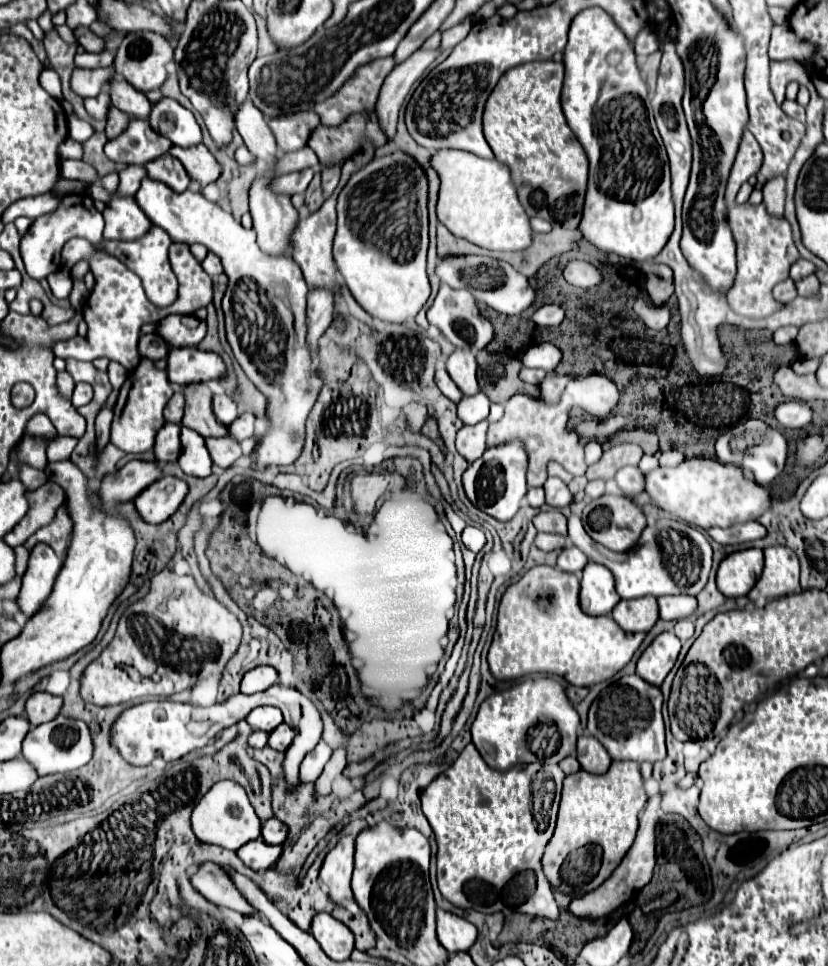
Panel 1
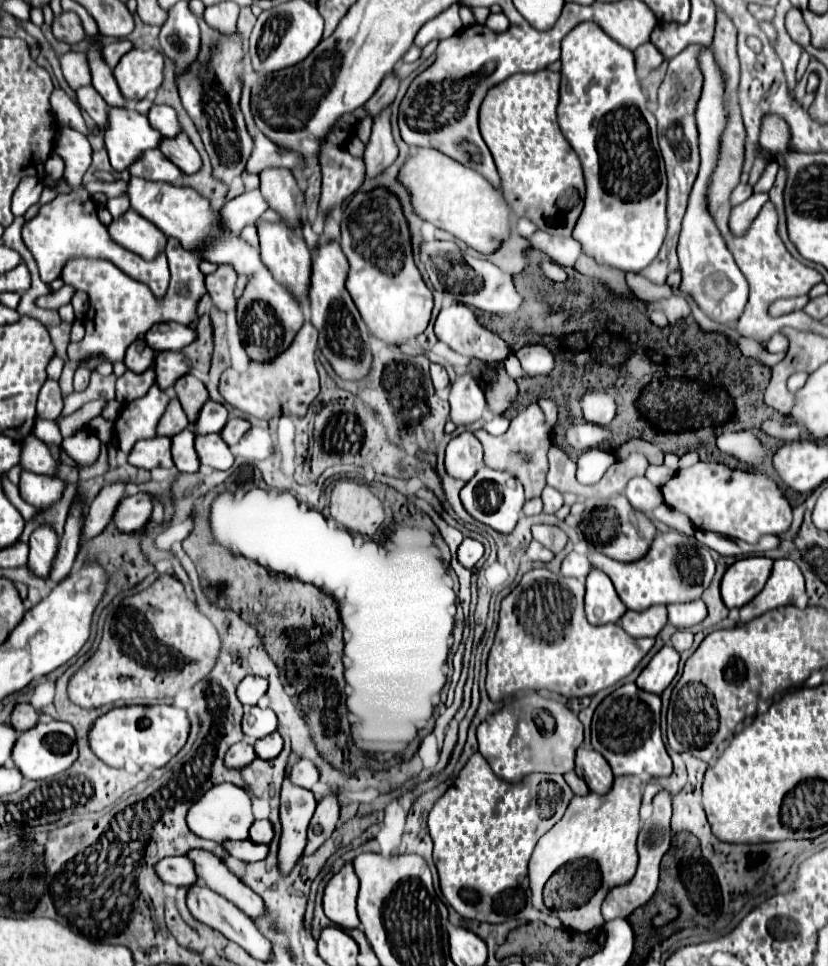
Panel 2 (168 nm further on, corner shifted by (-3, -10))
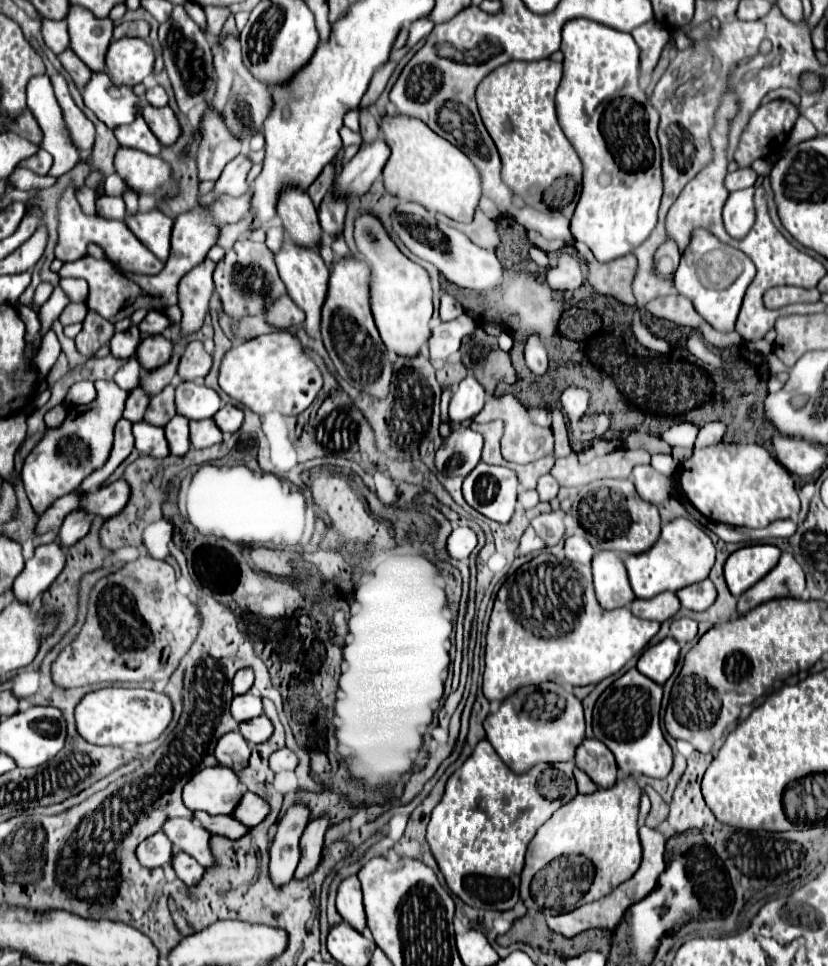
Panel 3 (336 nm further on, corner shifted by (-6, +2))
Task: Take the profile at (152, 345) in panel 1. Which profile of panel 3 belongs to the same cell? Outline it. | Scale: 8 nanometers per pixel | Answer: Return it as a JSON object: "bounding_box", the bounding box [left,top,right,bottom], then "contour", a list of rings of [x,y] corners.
{"bounding_box":[110,325,140,359],"contour":[[[130,325],[130,329],[122,333],[114,333],[110,339],[110,353],[120,359],[128,359],[136,353],[136,345],[140,343],[140,331],[136,325]]]}

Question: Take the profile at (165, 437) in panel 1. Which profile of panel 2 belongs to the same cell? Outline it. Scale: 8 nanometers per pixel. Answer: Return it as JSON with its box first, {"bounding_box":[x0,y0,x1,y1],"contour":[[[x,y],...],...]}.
{"bounding_box":[129,437,173,469],"contour":[[[153,437],[139,441],[129,455],[129,463],[141,469],[155,469],[155,467],[173,467],[171,459],[171,439],[169,437]]]}

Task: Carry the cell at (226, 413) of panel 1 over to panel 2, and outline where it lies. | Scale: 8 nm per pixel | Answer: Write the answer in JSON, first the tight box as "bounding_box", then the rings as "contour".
{"bounding_box":[195,399,229,433],"contour":[[[209,399],[209,403],[205,403],[205,407],[201,409],[195,433],[221,433],[221,427],[225,427],[227,419],[229,419],[229,413],[225,405]]]}

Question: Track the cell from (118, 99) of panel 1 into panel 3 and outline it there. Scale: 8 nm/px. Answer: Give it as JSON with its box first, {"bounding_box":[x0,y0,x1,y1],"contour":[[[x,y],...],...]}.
{"bounding_box":[68,5,114,71],"contour":[[[70,5],[68,15],[68,35],[70,49],[92,69],[104,71],[104,55],[112,41],[114,23],[110,17],[96,19],[86,7]]]}

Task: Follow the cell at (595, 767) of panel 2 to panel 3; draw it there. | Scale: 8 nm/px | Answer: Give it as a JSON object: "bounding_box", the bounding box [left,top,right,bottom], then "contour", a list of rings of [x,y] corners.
{"bounding_box":[574,739,616,789],"contour":[[[584,739],[576,749],[574,763],[578,769],[586,771],[586,775],[602,789],[608,789],[616,781],[616,761],[612,751],[598,739]]]}

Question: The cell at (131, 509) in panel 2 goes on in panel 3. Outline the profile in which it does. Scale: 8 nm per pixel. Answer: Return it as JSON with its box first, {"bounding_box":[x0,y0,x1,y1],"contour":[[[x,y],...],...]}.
{"bounding_box":[80,479,128,519],"contour":[[[118,479],[106,487],[98,487],[92,493],[80,495],[80,509],[104,519],[122,511],[124,503],[128,503],[128,483],[124,483],[124,479]]]}

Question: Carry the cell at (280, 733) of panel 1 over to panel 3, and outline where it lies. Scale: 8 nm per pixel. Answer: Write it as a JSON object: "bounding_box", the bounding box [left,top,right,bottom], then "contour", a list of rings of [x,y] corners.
{"bounding_box":[240,715,272,745],"contour":[[[260,715],[260,717],[254,717],[250,721],[240,723],[240,733],[252,745],[254,743],[264,743],[272,735],[272,723],[270,723],[268,717]]]}

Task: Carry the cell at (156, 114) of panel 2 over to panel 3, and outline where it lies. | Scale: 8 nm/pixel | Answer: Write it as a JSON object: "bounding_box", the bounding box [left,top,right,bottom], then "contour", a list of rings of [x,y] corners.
{"bounding_box":[146,85,168,107],"contour":[[[154,85],[154,87],[150,87],[150,89],[146,89],[146,101],[150,103],[150,105],[154,105],[154,107],[164,107],[164,105],[168,105],[168,95],[166,95],[166,91],[160,87],[160,85]]]}

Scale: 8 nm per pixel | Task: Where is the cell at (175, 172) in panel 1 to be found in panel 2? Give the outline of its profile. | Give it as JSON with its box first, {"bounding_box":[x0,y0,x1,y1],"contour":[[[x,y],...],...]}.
{"bounding_box":[129,149,183,185],"contour":[[[159,149],[147,151],[145,159],[141,159],[141,163],[133,163],[129,173],[133,177],[141,177],[147,181],[163,181],[173,185],[177,185],[183,179],[183,173],[179,171],[179,167],[169,163],[169,159],[165,159],[165,155]]]}

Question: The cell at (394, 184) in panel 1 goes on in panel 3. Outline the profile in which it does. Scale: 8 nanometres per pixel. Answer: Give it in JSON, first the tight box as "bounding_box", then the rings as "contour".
{"bounding_box":[354,215,432,357],"contour":[[[360,215],[354,225],[354,239],[358,251],[372,267],[370,301],[376,327],[384,345],[396,355],[416,357],[424,343],[430,339],[432,317],[432,287],[424,267],[410,261],[384,231],[382,223],[374,215]]]}

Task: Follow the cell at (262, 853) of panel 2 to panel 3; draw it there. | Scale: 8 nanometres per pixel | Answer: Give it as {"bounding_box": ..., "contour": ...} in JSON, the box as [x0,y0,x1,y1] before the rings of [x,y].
{"bounding_box":[194,811,248,839],"contour":[[[194,811],[194,819],[212,835],[216,833],[216,835],[224,835],[230,839],[238,839],[248,831],[242,823],[236,823],[236,819],[232,819],[230,815],[214,815],[212,817],[206,811]]]}

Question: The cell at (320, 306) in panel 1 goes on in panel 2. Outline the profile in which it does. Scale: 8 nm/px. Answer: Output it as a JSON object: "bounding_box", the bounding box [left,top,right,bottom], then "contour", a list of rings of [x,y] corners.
{"bounding_box":[219,323,319,419],"contour":[[[305,323],[301,331],[297,333],[293,345],[285,355],[279,355],[273,359],[273,363],[249,363],[247,373],[237,373],[235,369],[227,369],[221,377],[219,391],[225,397],[227,403],[233,407],[259,417],[259,419],[269,419],[273,413],[283,413],[283,405],[287,413],[293,415],[305,415],[307,407],[319,393],[319,375],[315,367],[315,351],[317,351],[317,329],[313,323]]]}

